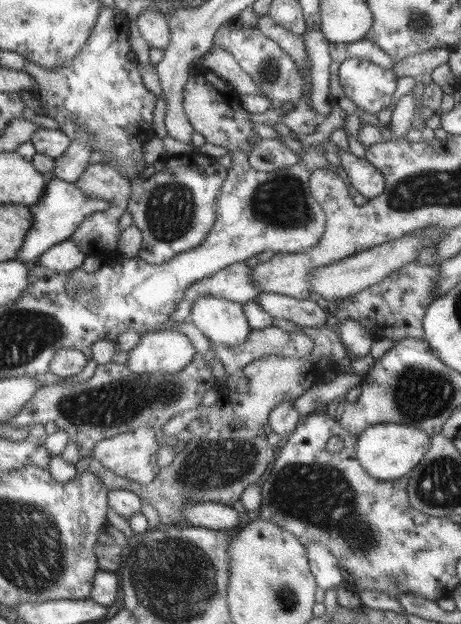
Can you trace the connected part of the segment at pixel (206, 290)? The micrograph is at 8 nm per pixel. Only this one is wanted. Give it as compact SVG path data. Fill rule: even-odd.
M244 261L235 262L188 286L184 298L178 303L170 319L174 322L188 320L190 305L200 295L215 296L243 305L254 300L260 293L261 290L251 281L251 268Z

